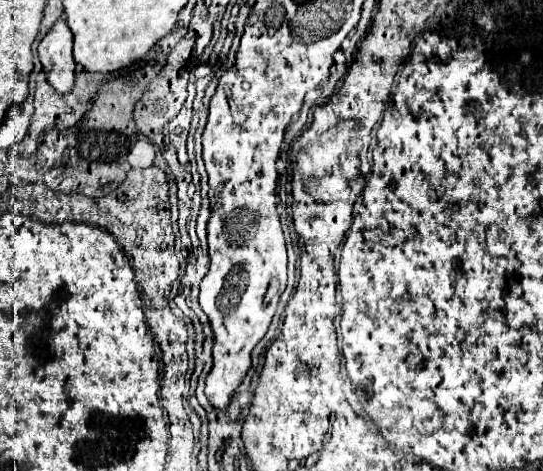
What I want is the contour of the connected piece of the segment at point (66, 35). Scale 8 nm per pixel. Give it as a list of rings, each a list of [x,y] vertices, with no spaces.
[[[59,17],[47,35],[39,43],[39,59],[47,73],[47,81],[57,93],[67,93],[75,81],[75,59],[73,59],[73,33]]]

